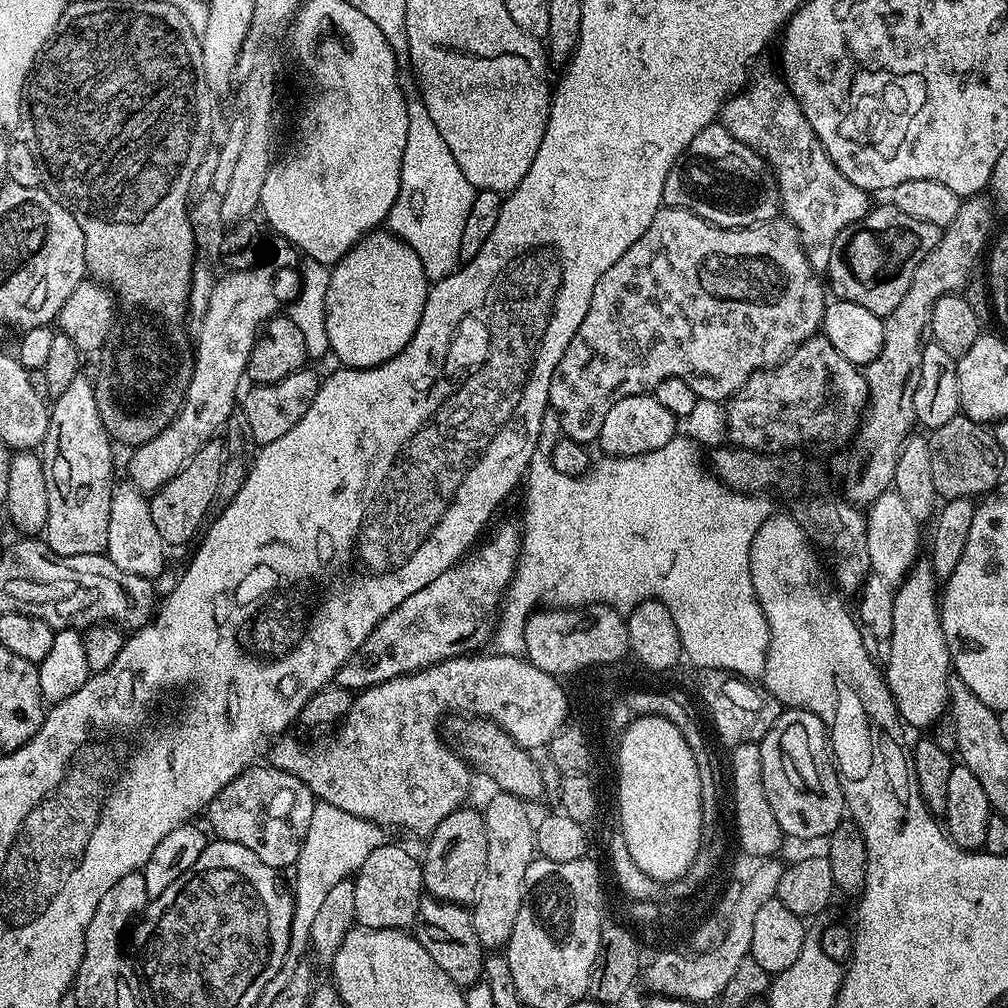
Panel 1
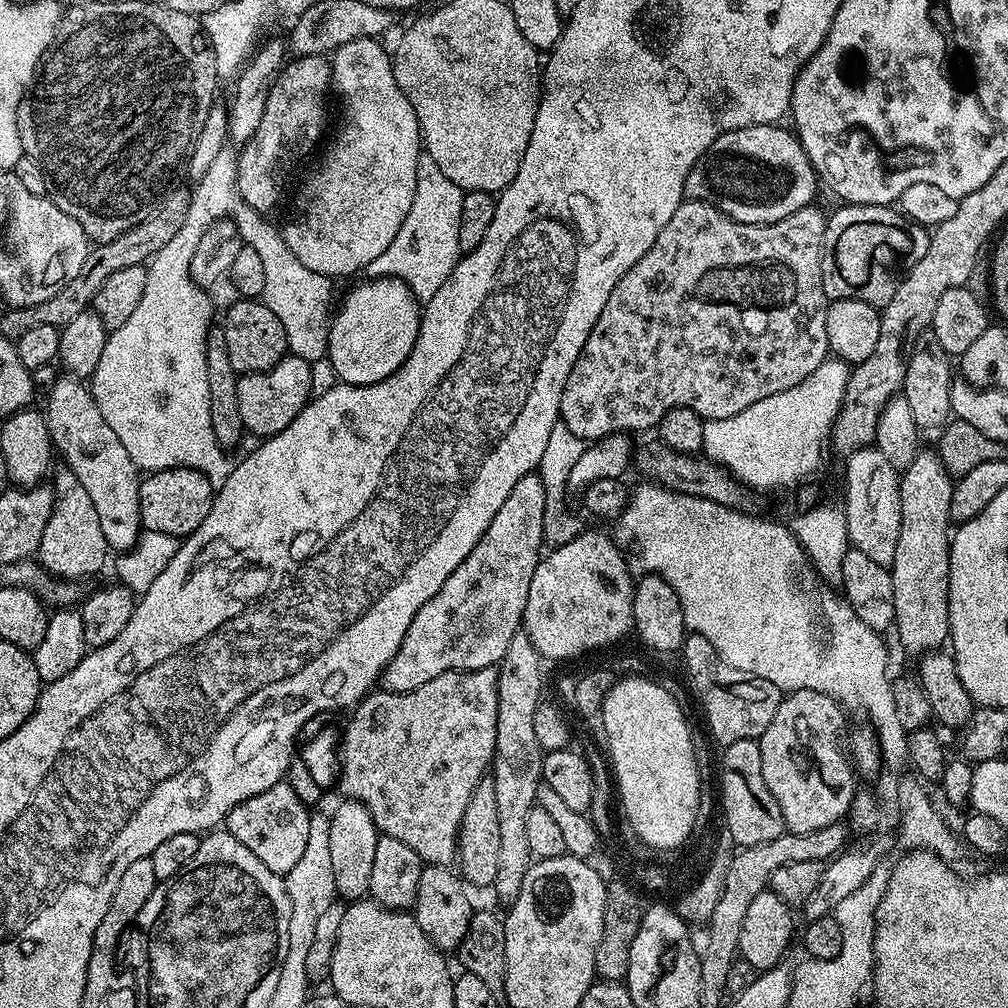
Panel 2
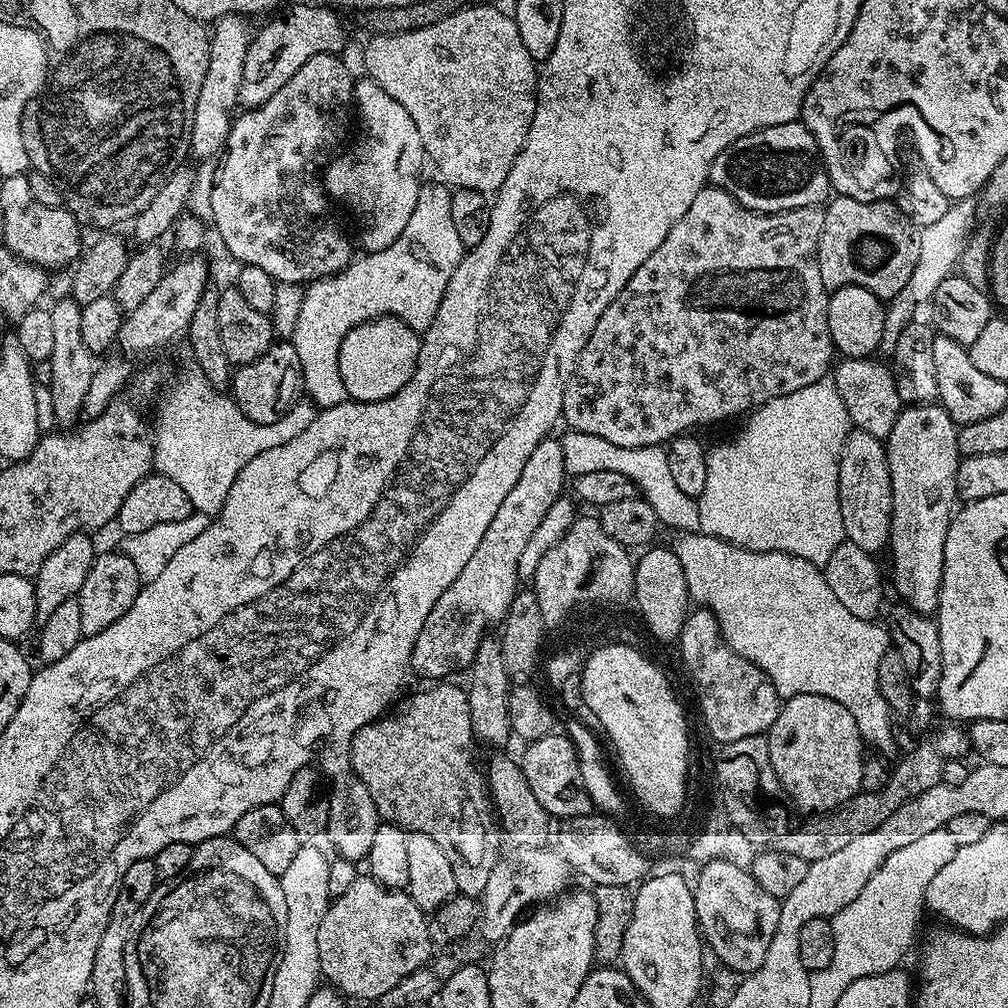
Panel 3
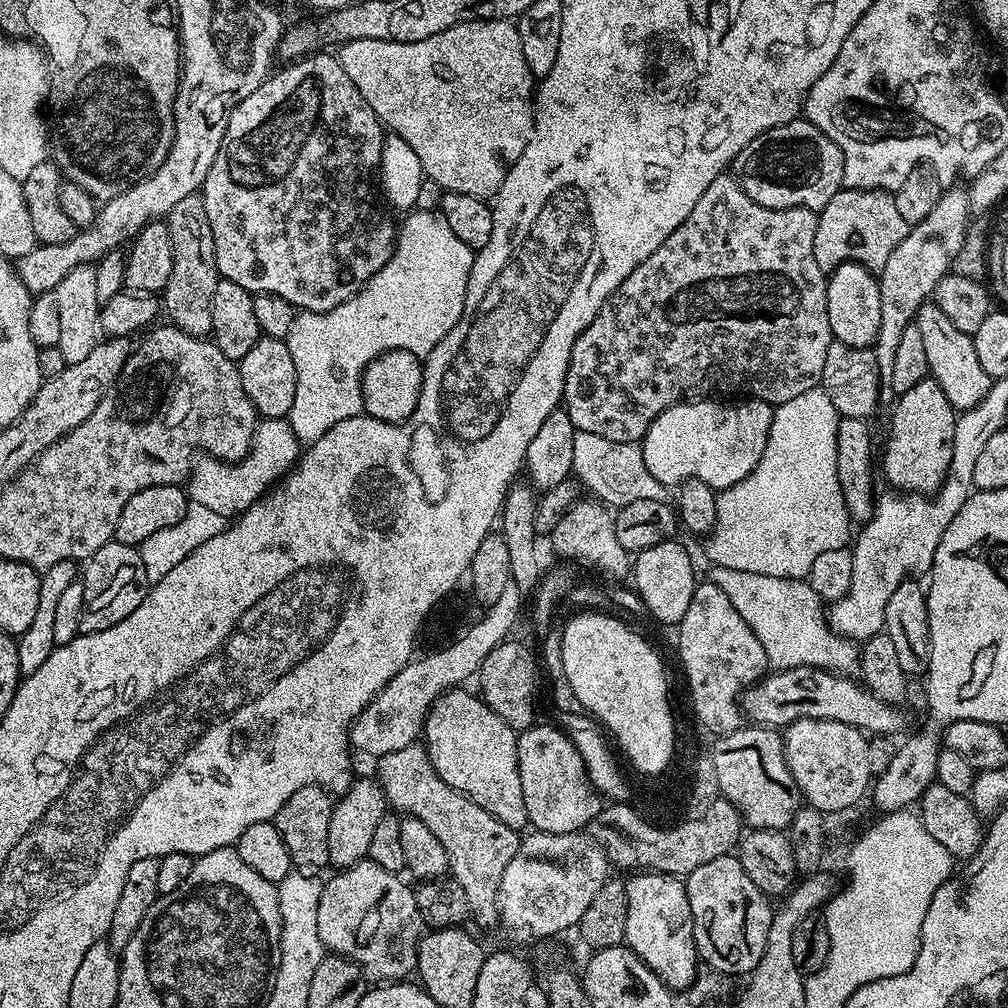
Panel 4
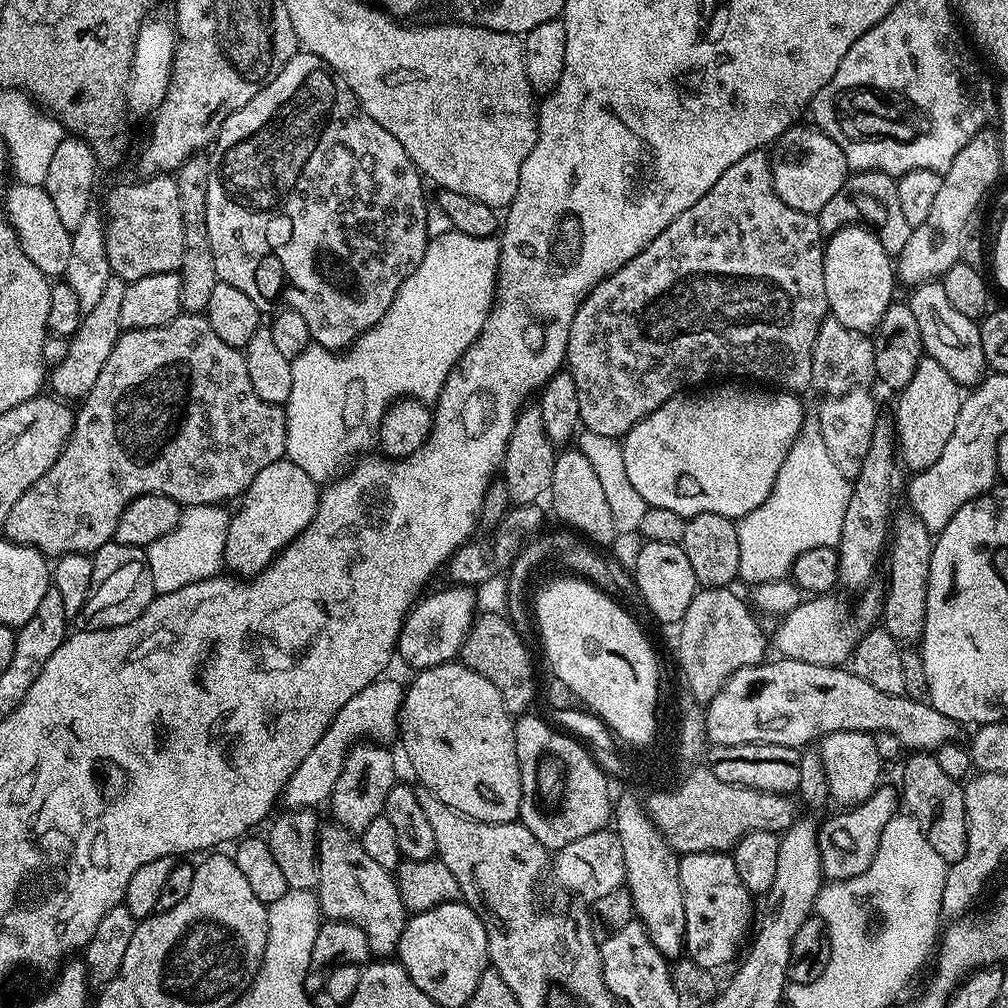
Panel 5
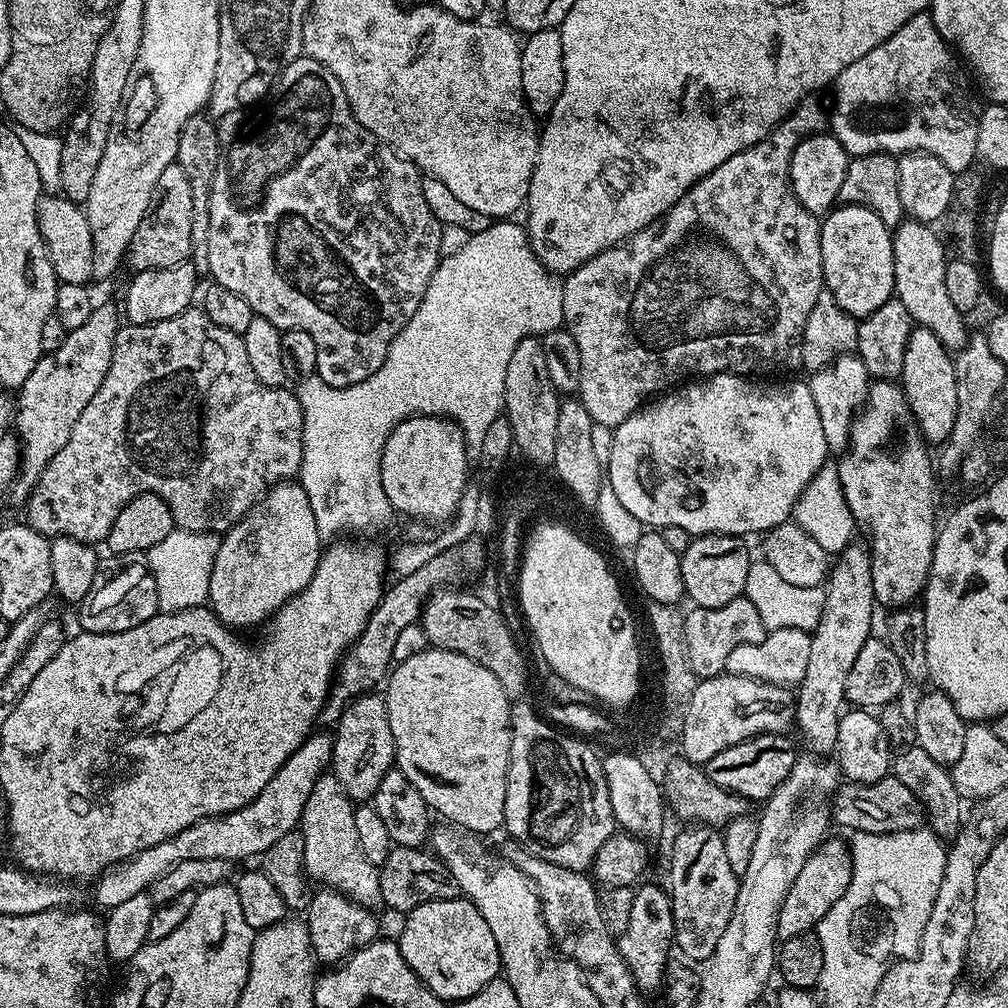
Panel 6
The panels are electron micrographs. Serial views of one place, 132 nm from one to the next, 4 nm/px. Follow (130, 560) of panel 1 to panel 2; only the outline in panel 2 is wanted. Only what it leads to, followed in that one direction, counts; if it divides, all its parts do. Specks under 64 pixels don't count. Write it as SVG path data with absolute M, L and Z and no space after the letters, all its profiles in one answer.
M61 375L53 384L53 388L46 395L46 419L48 429L52 435L52 447L57 453L64 455L63 463L86 486L86 494L90 494L90 502L94 502L94 510L98 510L98 522L102 526L102 534L106 534L106 542L113 553L119 554L132 549L142 533L140 523L140 507L138 494L140 493L141 473L136 463L126 454L122 442L114 435L114 430L106 426L106 418L102 418L102 407L96 404L92 396L92 389L83 379Z

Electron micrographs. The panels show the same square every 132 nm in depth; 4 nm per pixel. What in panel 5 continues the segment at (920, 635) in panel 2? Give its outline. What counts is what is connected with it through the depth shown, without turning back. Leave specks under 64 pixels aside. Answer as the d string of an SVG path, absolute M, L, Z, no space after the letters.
M925 355L918 362L918 370L914 370L914 378L898 393L897 400L900 401L896 404L894 423L898 456L903 467L915 474L934 466L934 462L942 458L942 450L946 450L946 442L950 442L950 434L954 434L954 422L958 422L962 388L939 362Z

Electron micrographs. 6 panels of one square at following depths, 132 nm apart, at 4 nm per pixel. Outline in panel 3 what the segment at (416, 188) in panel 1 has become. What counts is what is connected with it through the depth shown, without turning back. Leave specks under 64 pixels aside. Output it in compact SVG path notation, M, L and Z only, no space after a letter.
M421 183L418 202L414 202L414 214L410 214L406 230L402 230L402 234L398 234L398 238L394 238L386 250L357 255L342 271L313 280L305 287L290 342L295 346L302 363L305 393L317 407L329 408L347 399L341 371L338 370L338 352L341 350L342 338L350 330L385 315L397 316L406 322L406 326L419 333L423 333L434 322L442 294L446 294L446 286L450 286L450 274L458 270L458 262L466 251L462 238L458 238L458 233L454 231L454 217L450 215L452 192L443 183L435 183Z

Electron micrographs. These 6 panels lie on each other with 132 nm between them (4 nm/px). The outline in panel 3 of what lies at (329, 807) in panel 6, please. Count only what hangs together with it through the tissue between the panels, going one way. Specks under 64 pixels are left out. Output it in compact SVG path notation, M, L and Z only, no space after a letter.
M358 878L346 894L329 903L322 926L318 926L321 977L345 997L379 1001L386 990L394 990L402 978L414 974L433 955L428 921L407 891L387 888L371 878Z

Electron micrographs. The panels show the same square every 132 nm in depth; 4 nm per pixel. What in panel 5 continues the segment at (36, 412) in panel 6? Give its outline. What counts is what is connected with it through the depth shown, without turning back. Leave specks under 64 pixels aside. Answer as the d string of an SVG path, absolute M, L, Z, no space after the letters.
M112 275L106 282L102 299L94 306L94 310L84 313L78 330L69 339L69 350L61 364L50 372L50 388L59 399L65 402L79 401L98 382L98 374L102 374L102 366L106 366L106 358L110 358L110 350L118 342L122 331L122 297L126 294L128 284Z

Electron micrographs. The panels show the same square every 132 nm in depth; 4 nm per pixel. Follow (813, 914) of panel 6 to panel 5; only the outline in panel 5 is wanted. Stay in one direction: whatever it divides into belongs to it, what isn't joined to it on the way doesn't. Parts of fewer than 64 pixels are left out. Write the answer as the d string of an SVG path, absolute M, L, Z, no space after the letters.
M881 786L870 798L858 805L840 810L837 816L829 818L825 824L819 825L818 850L825 877L829 881L849 880L862 874L874 862L874 854L878 854L878 842L882 838L882 830L886 822L898 815L902 808L902 800L892 788Z

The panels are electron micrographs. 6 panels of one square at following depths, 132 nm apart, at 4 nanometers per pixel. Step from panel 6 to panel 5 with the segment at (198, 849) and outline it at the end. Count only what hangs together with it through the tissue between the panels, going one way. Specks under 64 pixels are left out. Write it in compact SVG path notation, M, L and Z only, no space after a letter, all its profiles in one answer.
M381 678L370 682L338 714L334 716L334 722L318 738L314 750L306 754L302 760L302 766L294 770L290 782L284 787L282 804L285 809L309 808L315 809L316 804L331 801L334 782L338 782L338 774L342 774L342 766L346 762L348 752L354 744L361 742L389 742L395 741L398 736L398 725L400 722L400 707L404 701L403 683L399 684L396 680Z

